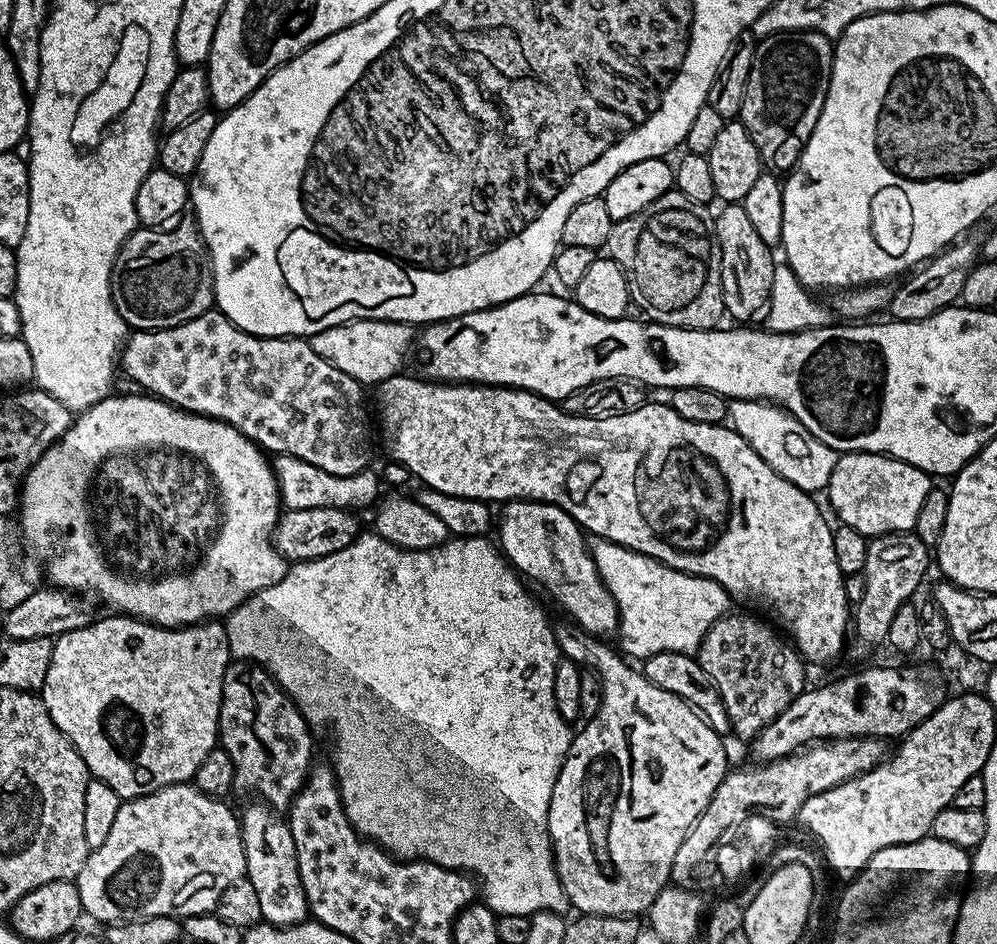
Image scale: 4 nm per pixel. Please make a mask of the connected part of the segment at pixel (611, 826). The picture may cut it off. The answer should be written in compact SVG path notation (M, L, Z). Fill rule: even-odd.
M556 624L554 631L559 651L567 659L572 660L575 664L593 668L600 675L600 681L604 683L604 697L602 706L596 716L587 721L588 724L581 732L577 731L572 737L572 744L568 748L568 757L564 760L562 770L556 779L554 794L550 798L550 810L548 811L548 833L552 839L552 857L556 859L556 873L560 879L560 885L564 887L564 893L568 896L569 905L580 914L590 916L630 916L633 914L647 913L648 907L658 898L658 894L669 883L672 874L672 863L674 854L678 854L678 846L682 846L682 838L698 822L702 810L714 798L714 790L718 790L720 783L724 781L725 776L730 771L728 765L728 752L724 749L725 741L716 731L708 725L703 716L688 705L685 700L677 700L666 690L654 686L644 676L643 671L631 668L629 661L625 659L619 651L607 648L603 639L587 634L582 634L579 627L568 624ZM644 744L676 744L676 748L644 748Z

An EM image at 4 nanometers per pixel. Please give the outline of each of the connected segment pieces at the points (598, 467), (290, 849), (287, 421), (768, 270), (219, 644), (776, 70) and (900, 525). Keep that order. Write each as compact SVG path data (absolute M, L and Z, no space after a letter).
M397 374L386 378L375 389L376 396L380 399L380 428L384 431L384 444L392 455L389 457L395 463L406 466L406 470L410 470L413 478L421 480L421 485L425 489L485 502L541 500L547 504L556 504L562 510L566 510L566 514L570 514L585 533L593 532L593 537L609 540L635 552L646 554L674 570L682 570L691 576L701 576L718 582L727 590L733 601L741 600L752 607L749 609L771 617L787 633L796 651L809 665L828 664L831 660L838 659L840 652L842 656L846 648L846 633L850 628L850 605L844 589L845 575L840 571L838 558L834 558L833 525L824 521L819 506L812 501L815 499L809 493L786 482L782 474L766 466L766 462L758 458L756 451L731 426L686 422L686 418L679 416L664 402L645 402L639 408L633 408L630 412L620 412L617 416L571 416L563 407L545 400L535 392L528 392L525 388L498 388L494 384L445 384L417 378L415 375L404 375Z
M255 802L243 813L239 813L240 837L246 854L248 870L246 879L258 894L264 920L280 928L291 924L302 924L309 919L308 899L302 888L302 878L298 874L298 858L294 850L294 838L287 823L280 820L275 811L263 802Z
M209 310L194 318L190 322L182 322L178 326L169 328L156 328L152 332L136 330L127 337L123 345L120 363L125 374L137 384L137 389L151 394L159 399L167 400L175 408L181 408L183 412L193 412L196 416L208 416L212 420L225 420L230 426L237 428L248 440L253 440L261 449L272 454L284 453L298 457L302 462L308 462L327 474L348 476L356 475L367 469L372 463L372 428L364 421L364 392L365 389L350 374L342 374L338 366L326 362L318 354L314 354L311 343L304 338L291 336L255 336L246 330L242 330L230 318L226 318L219 310Z
M728 202L720 213L715 213L716 241L720 247L720 269L722 270L722 298L724 310L736 322L752 322L755 316L765 315L770 290L774 282L777 261L772 260L773 249L762 238L746 215L743 203Z
M108 614L105 620L93 619L91 624L55 637L50 670L46 670L46 682L42 689L42 699L50 718L78 750L78 754L86 762L89 773L95 779L106 782L106 786L110 786L110 790L114 790L114 794L118 794L121 801L132 800L135 796L148 796L151 792L157 792L166 786L189 783L195 777L198 766L202 766L202 758L206 758L206 754L210 754L213 748L217 747L222 682L229 663L228 630L223 623L201 622L189 624L186 628L159 628L157 624L137 620L134 616Z
M783 32L767 36L757 43L739 119L746 126L754 146L758 146L758 154L765 169L784 174L796 167L810 134L814 134L814 126L826 102L832 77L833 55L833 41L821 32Z
M845 452L830 474L826 497L836 511L836 520L858 530L866 537L891 532L913 531L918 522L918 510L926 502L926 494L934 486L929 473L904 460L895 460L879 452Z

